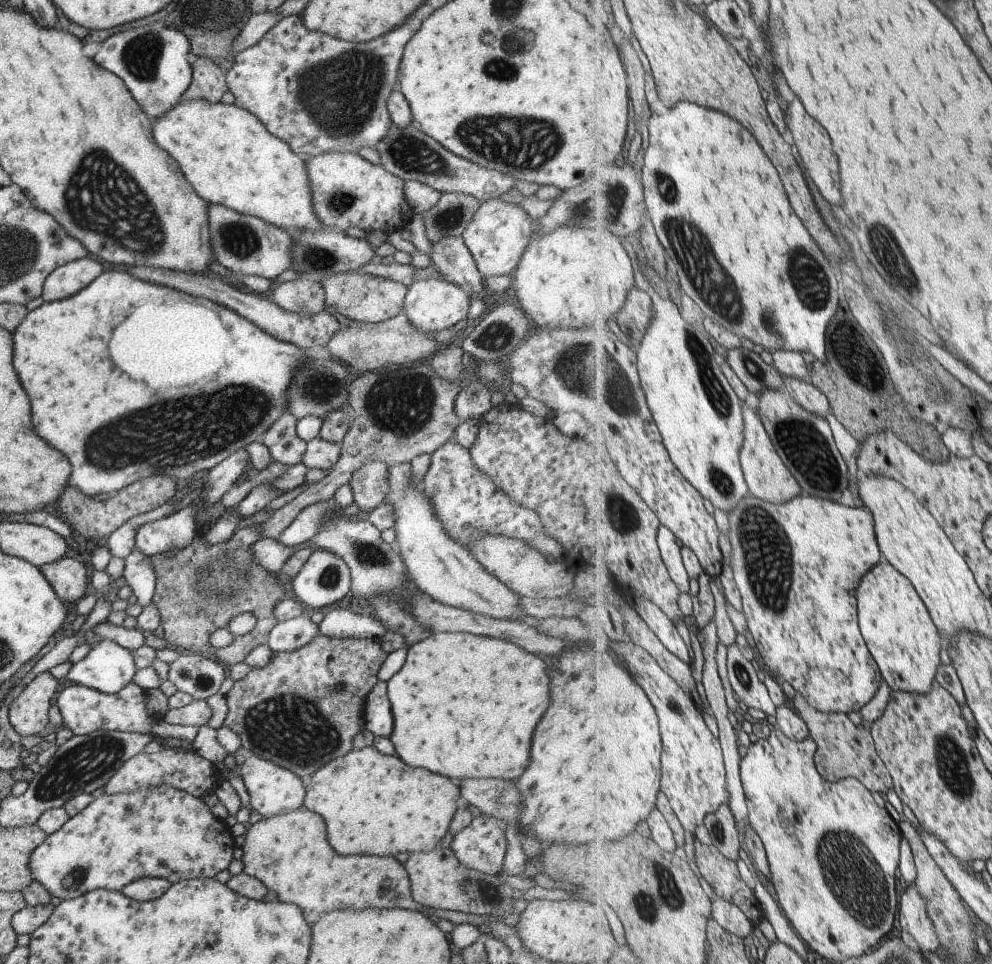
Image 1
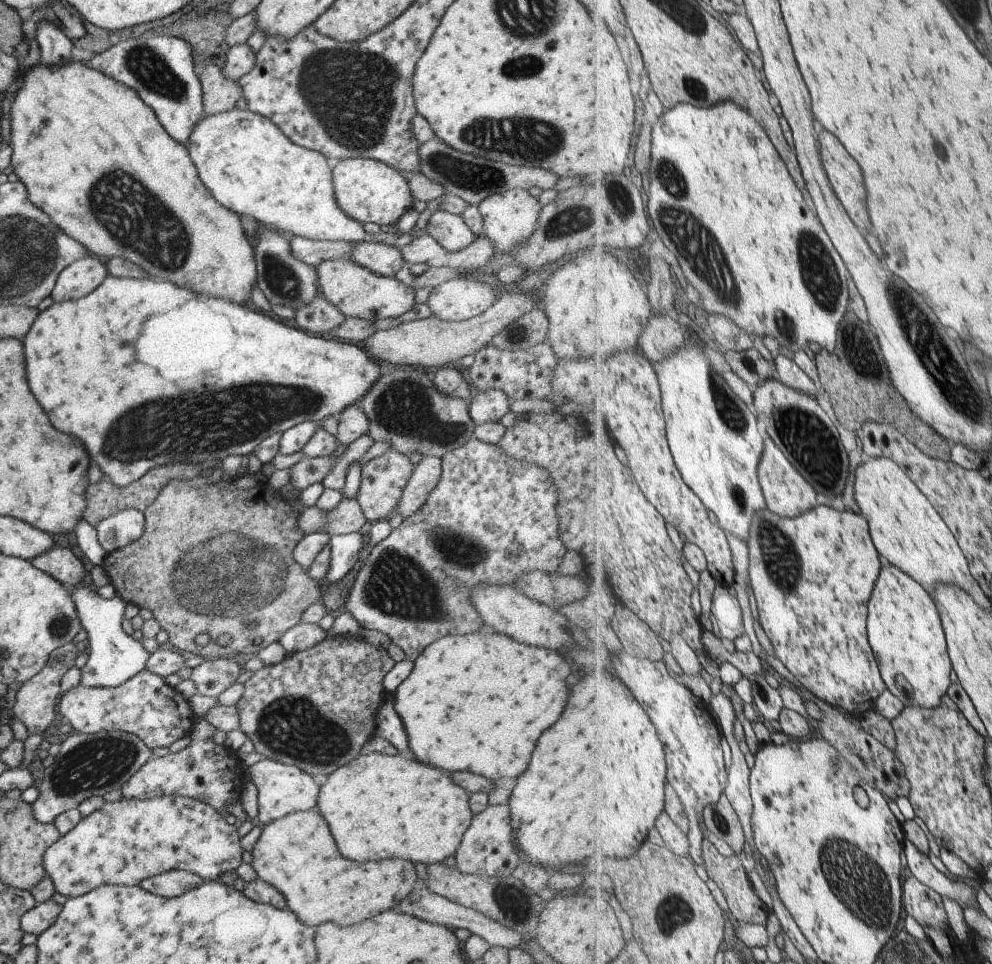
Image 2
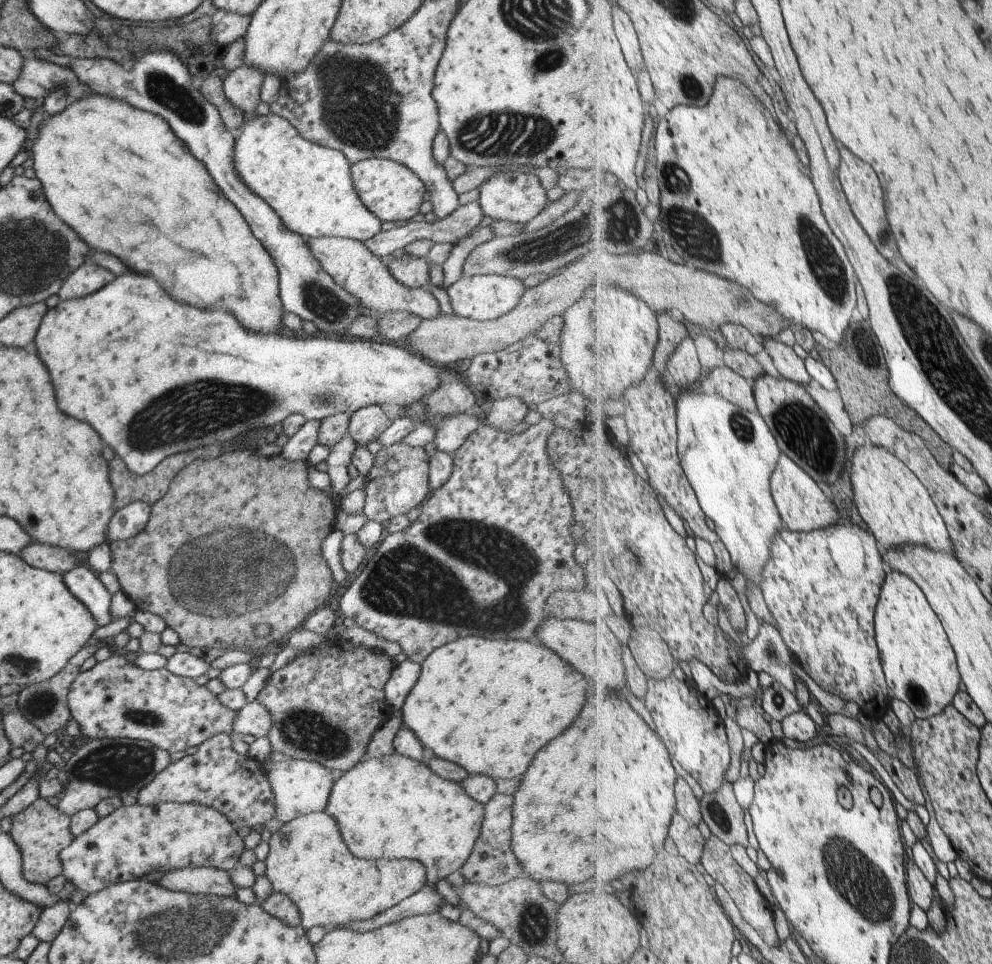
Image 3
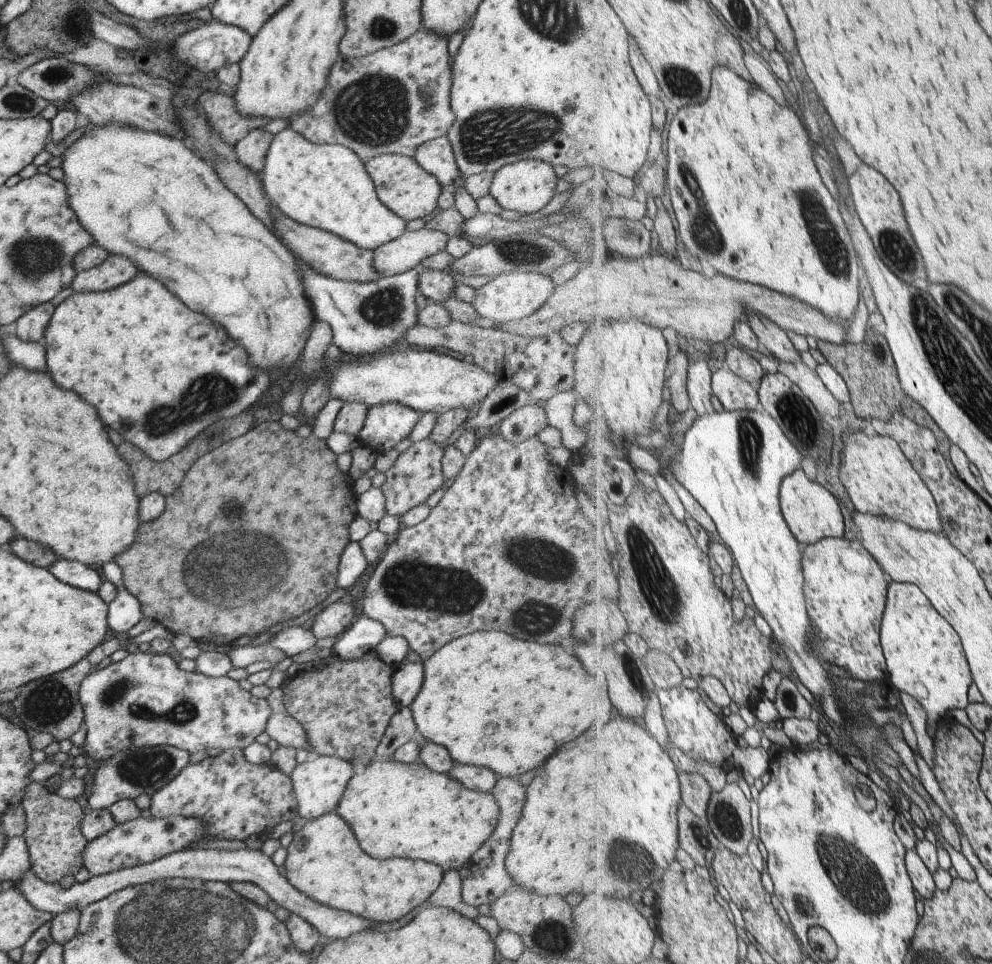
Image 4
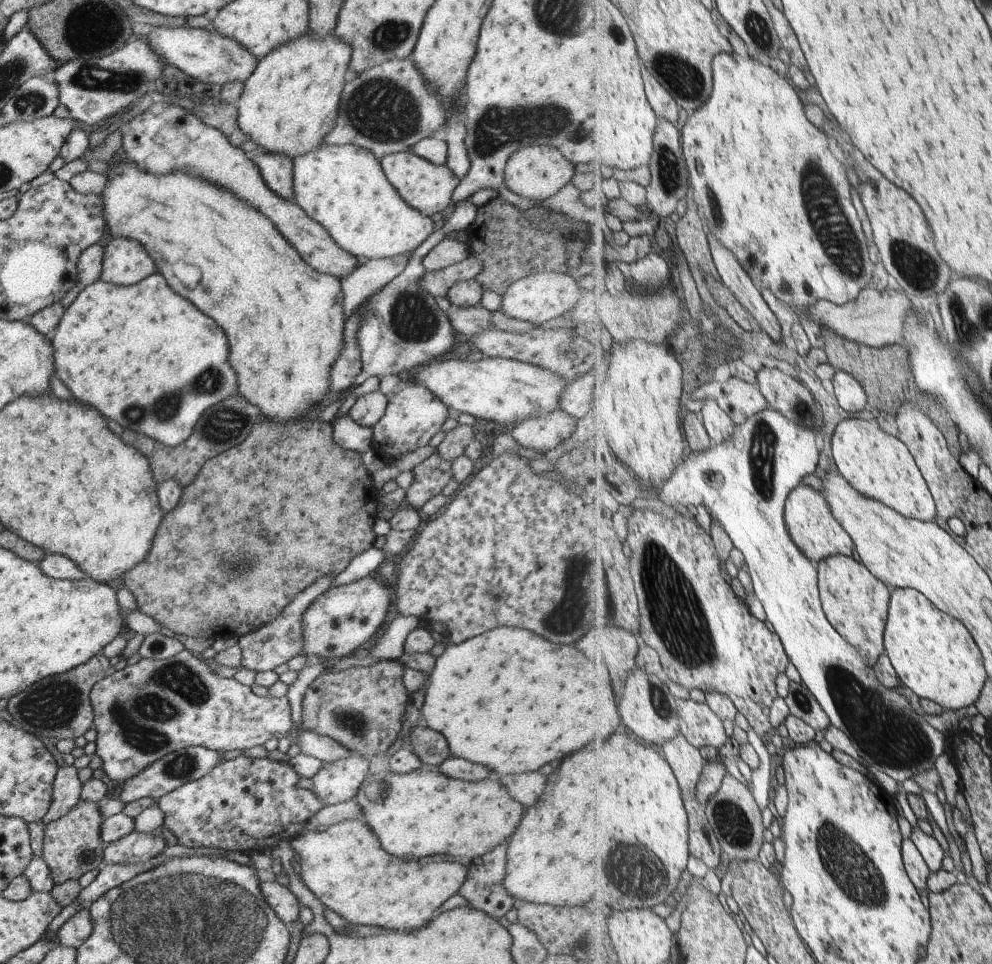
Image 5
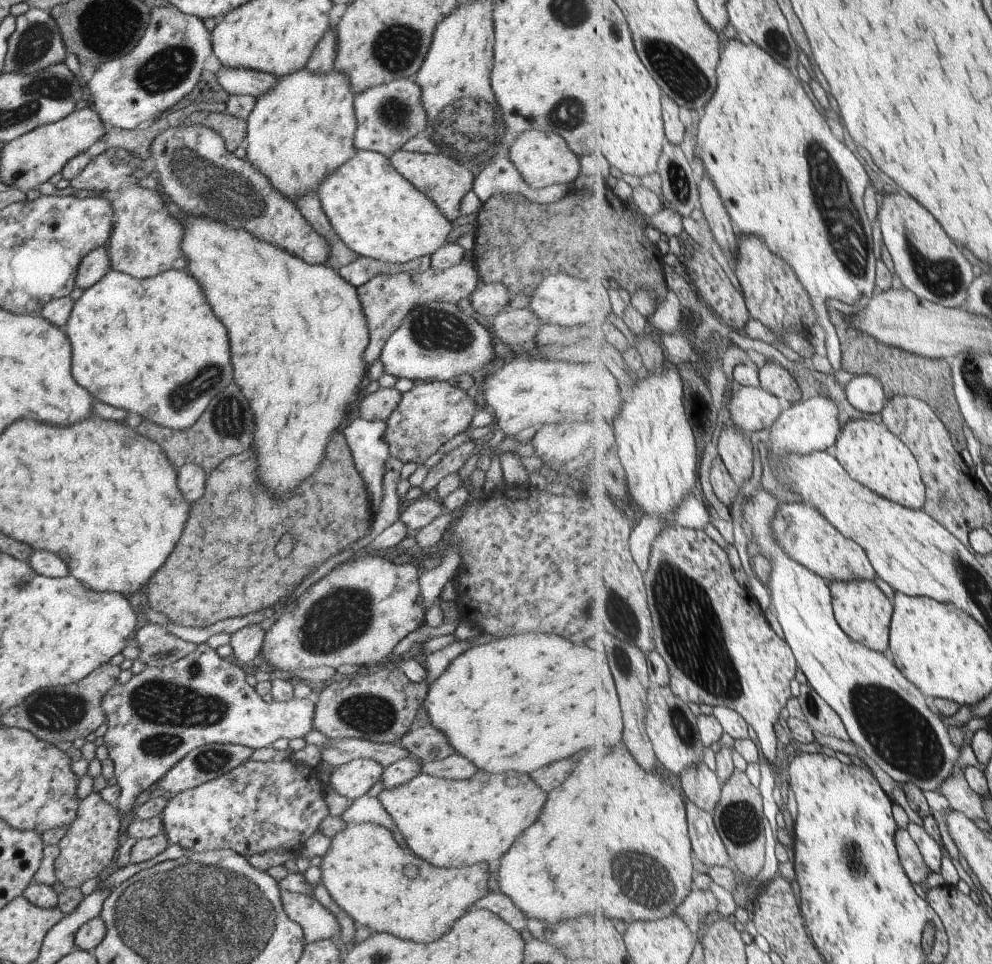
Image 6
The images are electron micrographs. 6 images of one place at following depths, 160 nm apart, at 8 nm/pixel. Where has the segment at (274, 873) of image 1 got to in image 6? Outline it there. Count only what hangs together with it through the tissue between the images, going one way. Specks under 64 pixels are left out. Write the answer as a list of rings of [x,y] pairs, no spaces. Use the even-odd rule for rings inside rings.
[[[373,823],[347,824],[344,830],[331,838],[331,845],[322,856],[320,879],[333,902],[353,919],[356,926],[367,926],[375,933],[389,932],[397,938],[413,942],[433,942],[441,938],[473,902],[489,893],[487,884],[494,866],[483,862],[459,868],[433,868],[413,856],[413,852],[401,848],[395,840],[396,836],[382,826]]]

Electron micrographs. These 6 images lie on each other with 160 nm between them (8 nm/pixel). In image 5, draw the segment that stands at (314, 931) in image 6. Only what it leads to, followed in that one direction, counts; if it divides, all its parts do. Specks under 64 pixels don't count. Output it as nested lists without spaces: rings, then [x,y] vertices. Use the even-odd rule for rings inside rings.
[[[265,878],[263,881],[260,880],[259,888],[265,902],[271,907],[271,910],[281,922],[288,926],[293,924],[293,922],[298,922],[298,902],[295,899],[295,895],[286,886]]]

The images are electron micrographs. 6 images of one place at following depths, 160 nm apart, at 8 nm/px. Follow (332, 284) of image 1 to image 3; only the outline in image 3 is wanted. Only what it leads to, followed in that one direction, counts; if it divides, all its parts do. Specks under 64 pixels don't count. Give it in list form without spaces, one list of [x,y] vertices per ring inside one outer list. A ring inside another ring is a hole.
[[[315,237],[306,240],[306,242],[310,253],[319,263],[323,272],[326,272],[331,279],[339,286],[342,286],[354,298],[354,302],[357,302],[359,306],[363,305],[366,308],[367,313],[370,310],[375,310],[375,312],[383,314],[393,311],[409,311],[421,319],[432,319],[441,314],[439,312],[437,300],[429,293],[429,291],[426,291],[423,288],[410,289],[403,286],[399,281],[396,281],[388,271],[386,262],[382,259],[378,259],[377,256],[366,248],[361,241],[345,237]]]

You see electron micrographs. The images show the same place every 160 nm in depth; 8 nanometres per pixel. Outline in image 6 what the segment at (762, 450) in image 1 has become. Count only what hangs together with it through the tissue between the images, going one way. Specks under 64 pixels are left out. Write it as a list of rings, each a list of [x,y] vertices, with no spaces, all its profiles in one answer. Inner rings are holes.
[[[803,501],[781,503],[772,520],[772,527],[780,547],[793,560],[822,576],[830,584],[833,581],[872,581],[878,576],[865,549],[839,532],[817,509]]]

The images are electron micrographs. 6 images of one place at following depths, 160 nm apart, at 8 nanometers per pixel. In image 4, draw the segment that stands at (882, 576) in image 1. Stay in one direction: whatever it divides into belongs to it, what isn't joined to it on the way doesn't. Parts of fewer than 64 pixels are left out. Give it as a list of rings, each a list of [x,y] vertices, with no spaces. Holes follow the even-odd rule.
[[[890,580],[881,640],[888,678],[901,692],[911,694],[928,710],[929,734],[934,737],[938,718],[953,708],[966,710],[970,705],[969,688],[974,676],[960,634],[921,588],[913,583]]]

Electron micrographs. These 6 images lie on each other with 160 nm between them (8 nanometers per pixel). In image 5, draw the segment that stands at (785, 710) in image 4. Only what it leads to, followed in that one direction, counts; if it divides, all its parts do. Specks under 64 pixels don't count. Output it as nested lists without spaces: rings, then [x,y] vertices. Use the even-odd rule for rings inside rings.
[[[791,681],[789,694],[785,698],[789,712],[809,723],[815,730],[827,730],[833,725],[825,709],[805,685]]]

